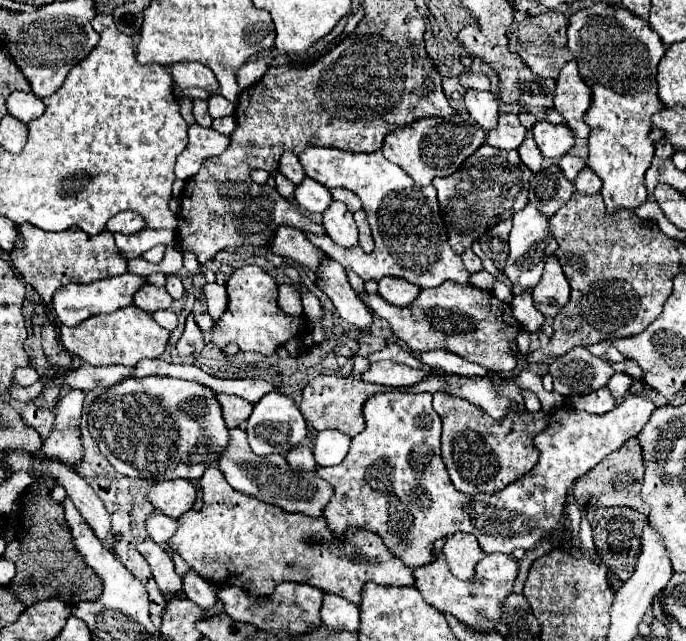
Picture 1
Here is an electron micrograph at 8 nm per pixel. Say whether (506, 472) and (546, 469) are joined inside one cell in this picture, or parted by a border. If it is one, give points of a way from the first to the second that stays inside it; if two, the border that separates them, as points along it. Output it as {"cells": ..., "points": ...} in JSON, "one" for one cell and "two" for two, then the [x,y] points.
{"cells":"two","points":[[490,495],[503,491],[510,483],[518,482],[518,479],[521,479],[524,475],[531,474],[536,468],[539,461],[539,451],[533,443]]}

